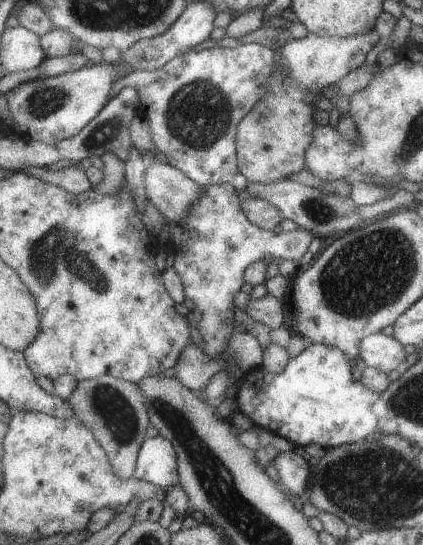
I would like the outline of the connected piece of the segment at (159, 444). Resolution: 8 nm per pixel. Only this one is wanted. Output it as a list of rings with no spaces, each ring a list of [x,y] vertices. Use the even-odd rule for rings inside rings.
[[[160,435],[148,438],[139,457],[136,478],[155,483],[166,493],[180,485],[178,451],[170,439]]]

